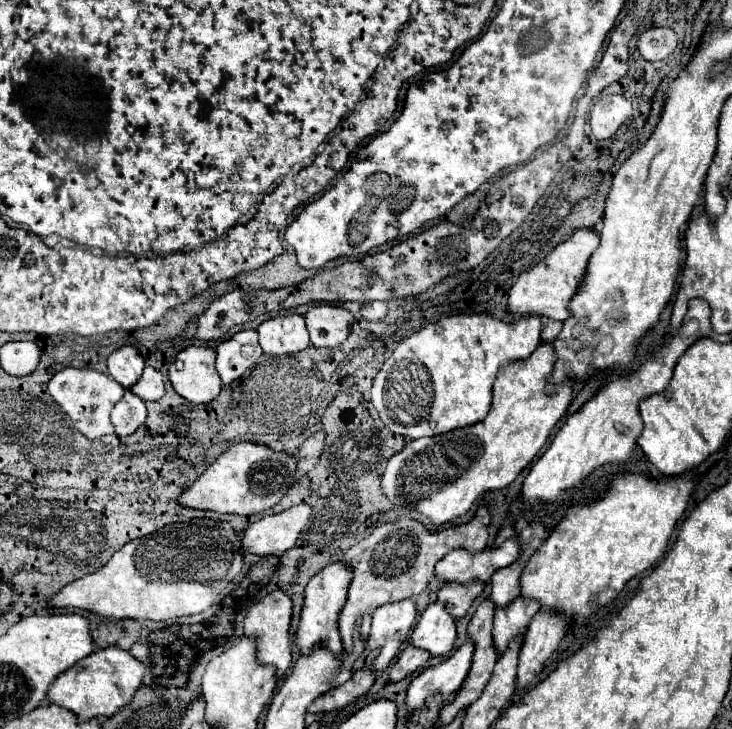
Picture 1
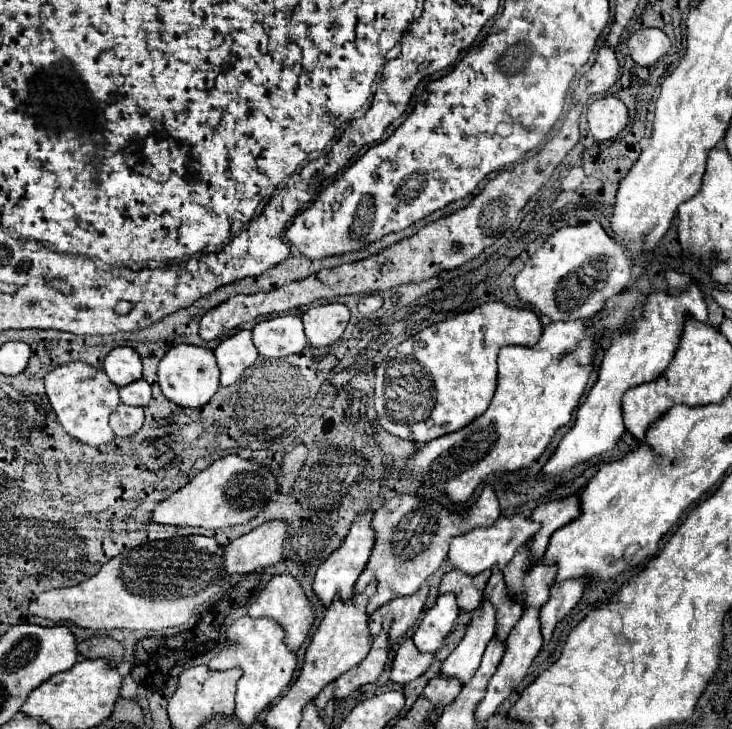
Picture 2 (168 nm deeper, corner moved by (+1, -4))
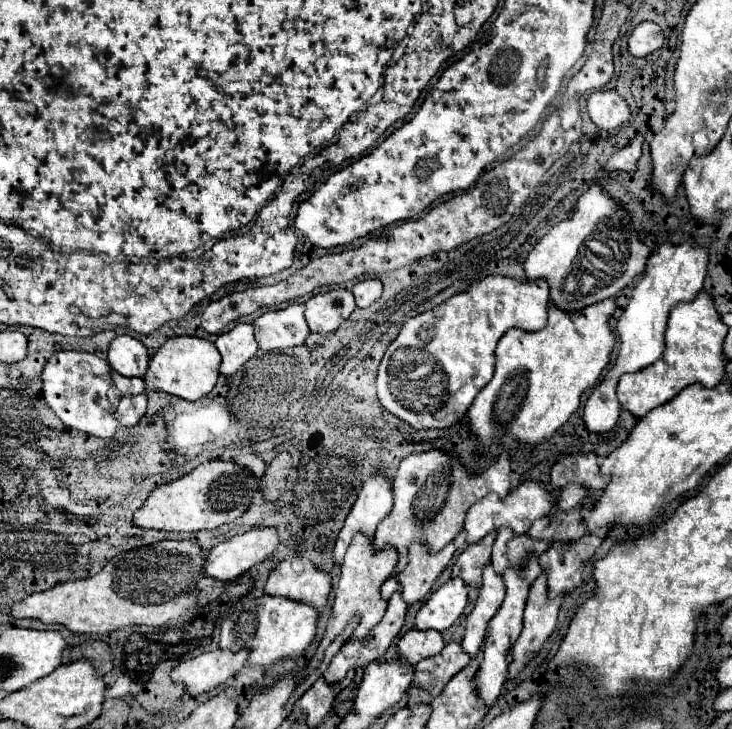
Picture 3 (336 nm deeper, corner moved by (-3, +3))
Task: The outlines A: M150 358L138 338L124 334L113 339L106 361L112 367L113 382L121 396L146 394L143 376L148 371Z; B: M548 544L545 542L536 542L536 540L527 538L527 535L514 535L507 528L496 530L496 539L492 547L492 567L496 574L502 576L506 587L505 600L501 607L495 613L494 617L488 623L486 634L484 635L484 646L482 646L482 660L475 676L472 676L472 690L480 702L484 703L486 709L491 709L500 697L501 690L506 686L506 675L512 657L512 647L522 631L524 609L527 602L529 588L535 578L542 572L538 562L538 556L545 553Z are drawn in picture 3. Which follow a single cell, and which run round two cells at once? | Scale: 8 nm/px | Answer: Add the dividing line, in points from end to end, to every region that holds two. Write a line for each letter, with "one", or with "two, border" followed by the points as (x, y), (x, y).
A: two, border (112, 370), (125, 376), (142, 377)
B: two, border (536, 557), (533, 556), (523, 569), (510, 568), (501, 575)

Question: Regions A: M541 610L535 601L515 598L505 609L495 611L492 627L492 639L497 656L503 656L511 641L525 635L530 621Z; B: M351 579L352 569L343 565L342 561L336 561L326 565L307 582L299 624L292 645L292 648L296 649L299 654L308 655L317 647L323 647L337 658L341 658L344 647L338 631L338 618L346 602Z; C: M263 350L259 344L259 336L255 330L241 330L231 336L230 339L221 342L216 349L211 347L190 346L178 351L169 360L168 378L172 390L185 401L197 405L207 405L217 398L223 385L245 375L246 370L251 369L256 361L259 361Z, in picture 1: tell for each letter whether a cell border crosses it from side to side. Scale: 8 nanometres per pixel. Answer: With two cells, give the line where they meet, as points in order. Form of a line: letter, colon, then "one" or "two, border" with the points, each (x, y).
A: one
B: one
C: two, border (216, 349), (215, 369), (223, 384)

